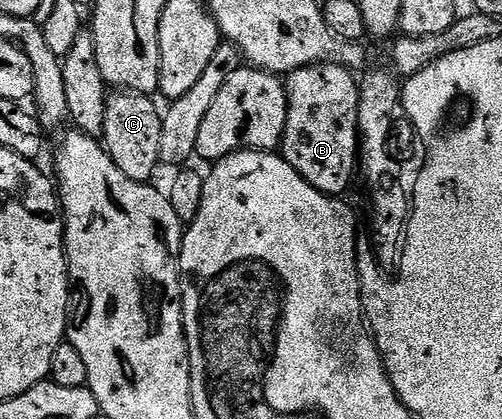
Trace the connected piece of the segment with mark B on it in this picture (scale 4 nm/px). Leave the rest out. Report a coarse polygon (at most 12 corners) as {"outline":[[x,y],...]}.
{"outline":[[332,60],[284,79],[280,153],[319,192],[359,166],[354,71]]}

